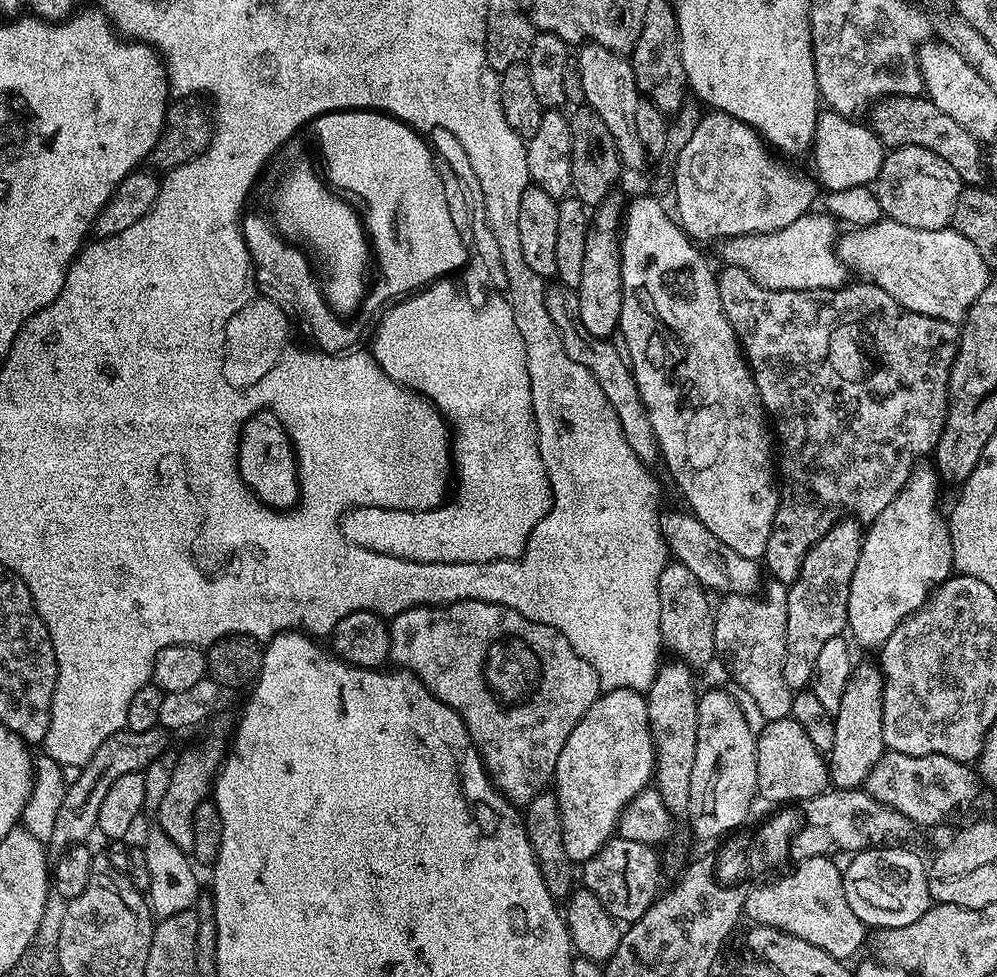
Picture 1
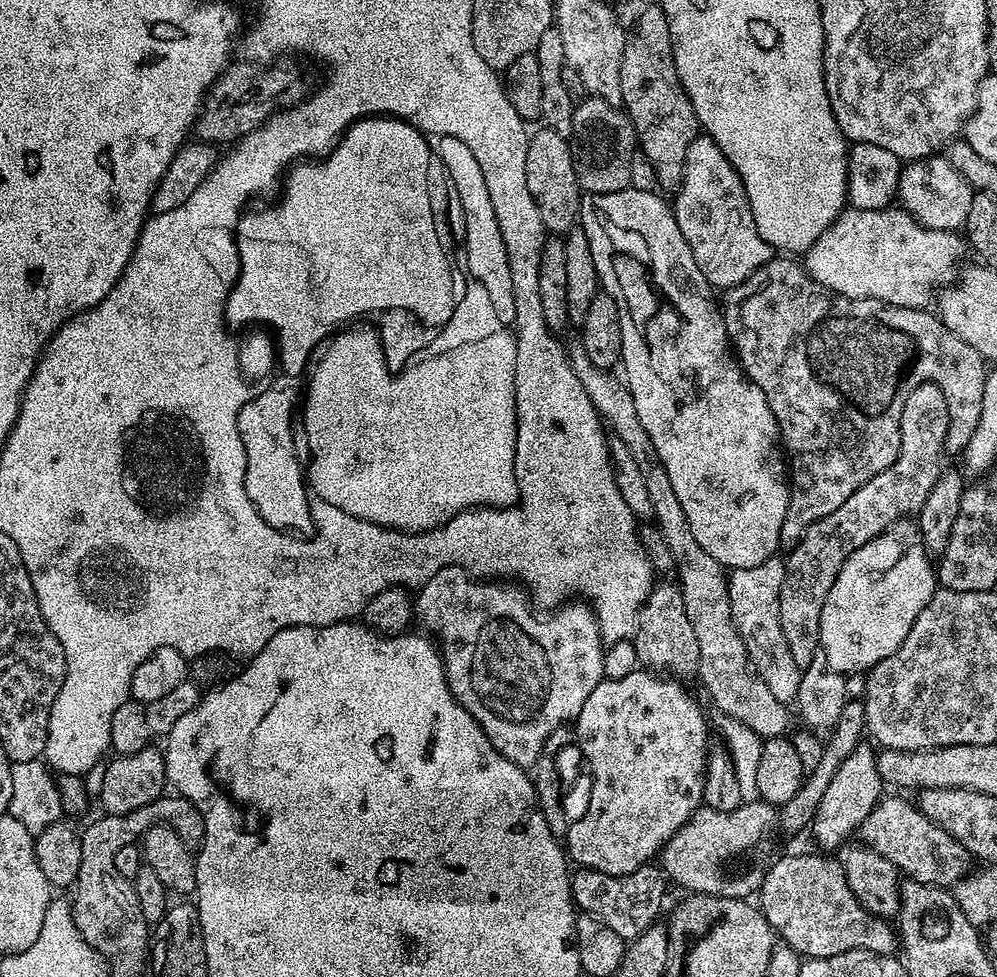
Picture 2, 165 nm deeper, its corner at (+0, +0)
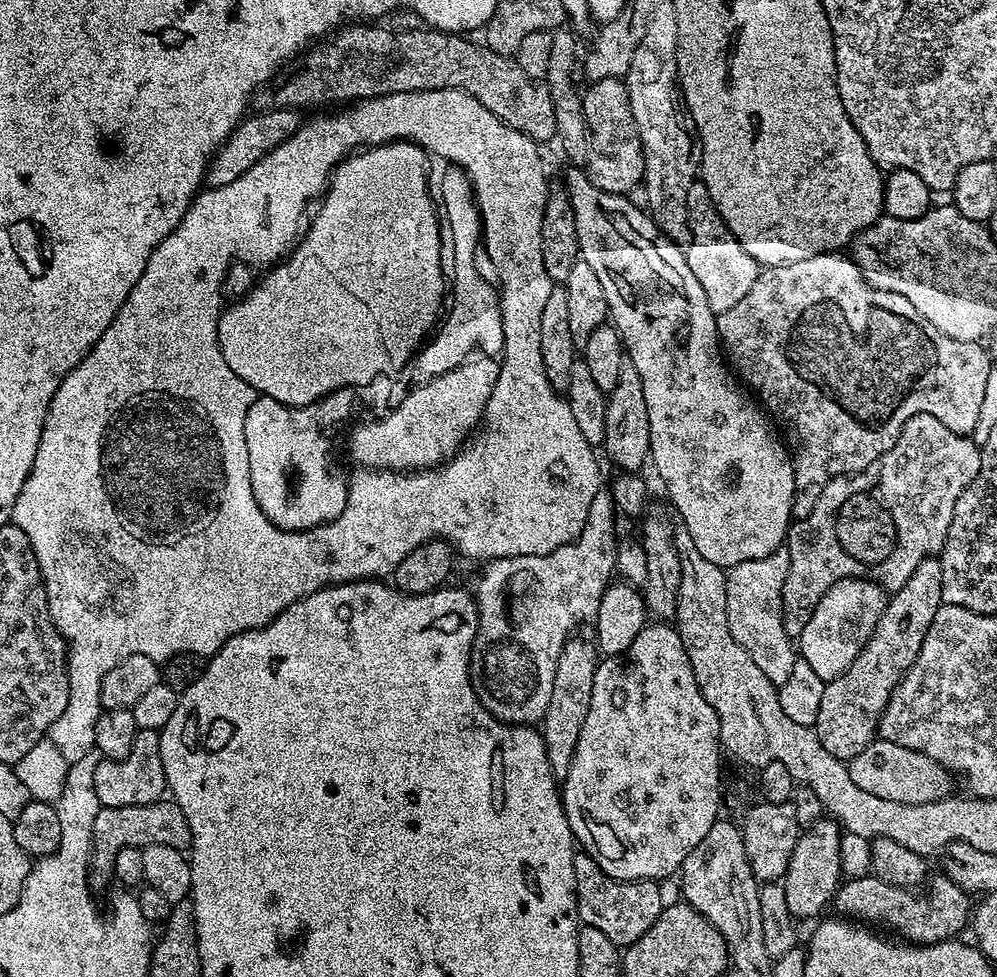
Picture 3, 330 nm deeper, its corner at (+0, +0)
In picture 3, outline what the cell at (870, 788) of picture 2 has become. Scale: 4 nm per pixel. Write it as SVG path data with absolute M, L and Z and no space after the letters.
M819 818L800 833L794 854L782 878L786 906L797 921L819 917L824 907L833 903L836 890L842 883L840 870L840 837L842 829L831 818Z

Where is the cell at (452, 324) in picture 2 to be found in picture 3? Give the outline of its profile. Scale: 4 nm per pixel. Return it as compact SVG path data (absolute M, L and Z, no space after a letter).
M437 257L437 264L441 264L440 271L440 297L437 300L436 311L433 312L432 320L428 321L428 326L424 328L424 332L420 336L416 337L416 342L412 344L410 352L406 354L404 362L392 372L392 374L386 374L384 376L384 382L382 378L380 380L370 380L366 384L360 384L360 382L344 382L340 386L334 386L318 396L314 396L312 400L306 400L306 402L288 402L286 405L290 412L300 412L300 410L308 410L308 408L316 408L320 412L320 404L324 400L328 400L330 396L338 394L338 392L350 392L352 400L350 400L350 408L348 408L348 414L334 426L334 430L326 436L326 432L318 432L320 436L324 436L324 440L328 440L327 457L328 464L331 468L343 476L344 490L356 490L356 482L358 478L364 478L370 470L378 470L382 468L384 464L368 464L363 460L357 460L355 452L352 452L352 440L355 439L356 431L360 431L362 428L371 427L371 424L382 424L384 420L388 420L389 416L395 415L395 412L399 412L400 408L407 403L408 398L416 392L423 391L423 388L431 387L437 380L444 379L445 376L452 375L453 372L458 372L462 368L467 368L470 364L481 364L483 361L488 361L488 364L492 364L493 368L500 371L501 368L501 352L488 351L487 348L481 347L476 343L469 348L468 352L464 352L464 356L460 360L456 361L451 368L444 368L442 372L435 372L433 375L425 375L418 370L418 361L421 356L424 356L424 352L428 348L435 344L439 339L440 333L444 330L444 325L448 324L448 320L451 320L452 310L455 307L456 302L456 265L451 264L449 259L441 259Z

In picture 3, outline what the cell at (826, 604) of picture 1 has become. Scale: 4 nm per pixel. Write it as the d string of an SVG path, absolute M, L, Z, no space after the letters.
M923 412L914 418L910 418L906 422L906 426L902 426L898 442L894 442L891 450L879 456L869 468L863 468L861 472L854 472L850 476L840 476L828 483L822 490L822 494L818 498L814 510L810 510L810 514L806 518L796 520L789 527L786 537L790 570L786 574L786 582L782 586L780 602L784 618L784 629L788 636L799 638L806 626L806 622L810 622L810 618L814 614L814 610L818 606L822 594L826 594L826 590L830 590L830 586L834 586L834 582L853 578L871 578L879 583L885 593L891 594L897 592L902 586L906 586L906 578L910 578L910 574L914 574L914 570L918 568L918 562L929 559L930 554L939 553L940 549L944 546L945 538L948 537L950 522L954 514L954 506L958 502L962 490L966 490L966 486L970 486L970 482L975 478L980 469L980 448L977 441L976 444L974 441L975 439L954 434L954 430L946 430L946 426L942 426L942 422L938 422L938 418L934 418L930 414Z

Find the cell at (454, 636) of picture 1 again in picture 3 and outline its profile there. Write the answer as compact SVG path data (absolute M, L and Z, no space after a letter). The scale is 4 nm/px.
M601 490L594 494L590 502L590 510L584 519L584 529L575 536L568 544L558 546L550 554L545 556L526 557L502 557L497 560L487 561L484 568L476 576L476 588L474 587L474 603L476 605L476 637L472 642L472 651L468 658L468 677L472 680L474 694L480 699L480 705L490 713L495 720L502 724L526 724L535 725L543 721L544 711L550 702L550 690L554 690L554 674L556 673L556 659L560 657L560 650L563 648L569 636L577 631L576 628L583 620L591 621L599 610L599 602L602 599L605 589L608 588L613 579L612 567L616 564L616 536L612 531L616 524L612 521L614 509L612 506L612 493L608 490Z

